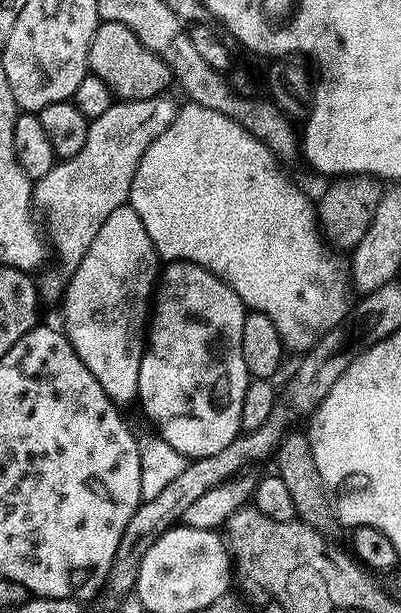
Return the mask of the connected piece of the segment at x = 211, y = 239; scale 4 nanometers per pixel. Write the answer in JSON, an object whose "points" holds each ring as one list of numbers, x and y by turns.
{"points":[[185,104,178,109,175,120,167,128,167,132,160,134,147,152,139,160,139,168,135,172,135,180,131,184,128,205,132,206,135,212,139,212,139,220,143,220,143,228,147,228,147,236,151,236,151,244,157,249,158,259,169,262,194,262,203,268,207,268,219,280,223,280,239,296,239,300,250,311,265,314,271,324,279,332,281,342,286,351,305,352,318,342,318,338,326,331,340,327,341,321,351,310,351,300,349,302,349,290,351,294,351,274,341,263,341,258,337,254,329,254,330,247,323,237,323,231,319,225,319,210,313,202,281,171,282,163,277,155,271,153,269,149,251,132,247,132,235,120,215,112,211,108]]}

